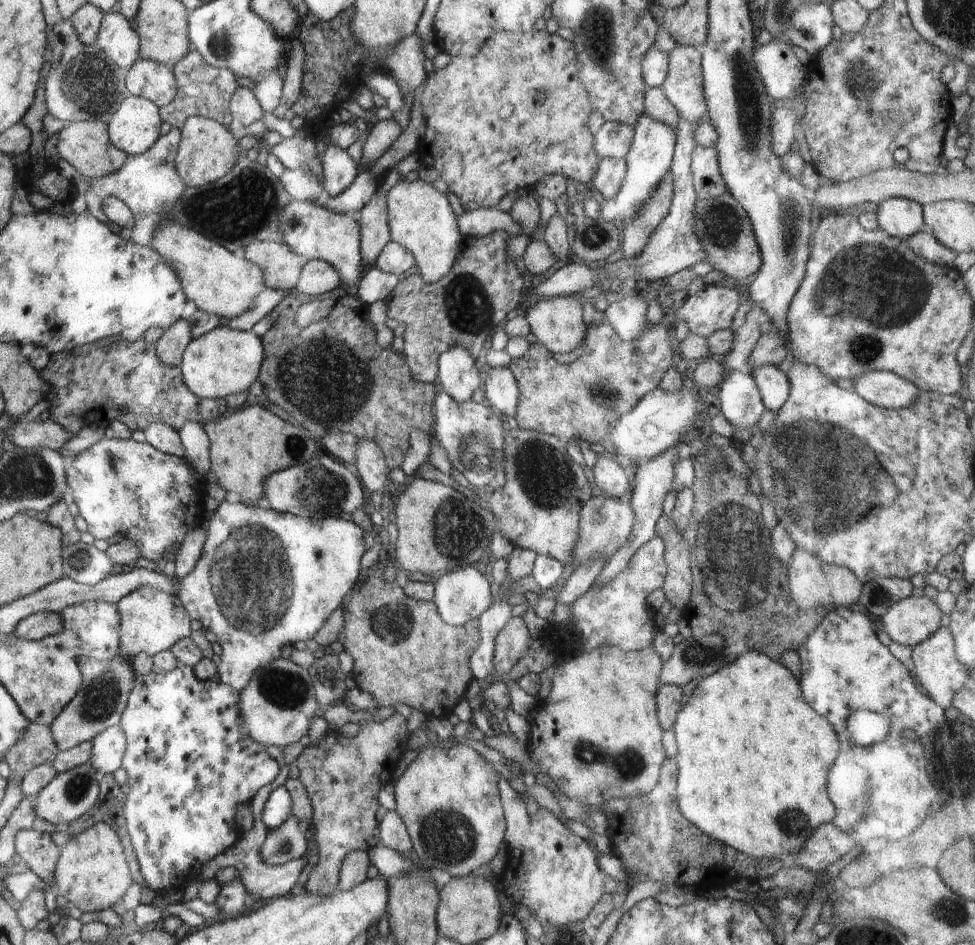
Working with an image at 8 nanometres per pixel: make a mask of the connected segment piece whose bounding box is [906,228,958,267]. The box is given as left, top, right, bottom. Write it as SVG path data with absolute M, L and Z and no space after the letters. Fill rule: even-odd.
M925 228L910 236L906 240L906 244L919 258L940 267L953 267L953 262L958 255L940 244Z

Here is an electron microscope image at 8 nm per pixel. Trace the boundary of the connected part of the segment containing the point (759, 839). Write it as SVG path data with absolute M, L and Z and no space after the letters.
M750 650L750 652L741 655L735 662L725 664L714 674L700 680L700 684L696 686L690 700L678 712L672 730L676 734L676 744L678 745L676 798L679 812L711 839L720 840L720 843L728 844L736 851L756 858L756 860L772 860L778 859L783 852L788 852L791 855L800 852L802 846L810 840L810 836L814 834L814 830L820 824L833 823L835 808L826 794L826 772L832 768L832 764L838 756L840 744L832 726L804 702L798 680L781 662L770 659L764 653Z

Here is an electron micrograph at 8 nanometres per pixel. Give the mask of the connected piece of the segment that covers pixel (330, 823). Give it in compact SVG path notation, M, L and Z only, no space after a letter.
M396 713L386 720L366 720L360 722L359 731L355 736L346 738L338 730L327 731L318 744L309 744L298 756L294 764L300 771L298 782L307 792L313 810L312 839L318 848L318 862L313 865L307 882L307 890L311 894L330 896L338 888L338 870L343 865L349 851L368 851L381 844L379 835L379 822L376 813L379 806L378 794L380 788L391 783L395 765L407 750L409 734L407 733L407 720Z

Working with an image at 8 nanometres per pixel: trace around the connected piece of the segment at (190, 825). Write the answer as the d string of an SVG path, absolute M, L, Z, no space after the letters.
M179 664L177 668L168 673L156 673L153 670L150 674L146 674L146 676L136 675L134 687L130 690L130 694L128 694L128 701L121 715L119 726L122 728L126 738L126 748L121 768L124 768L127 782L130 785L130 792L126 795L124 806L127 832L130 836L130 841L146 886L152 891L162 890L162 888L170 886L172 872L188 872L190 874L192 864L200 864L202 866L202 864L210 862L212 858L216 858L216 856L228 851L228 848L232 847L232 844L238 840L238 826L234 822L236 806L240 802L248 802L250 798L254 798L254 794L262 786L270 784L278 776L280 766L278 766L278 762L274 762L266 754L266 748L262 744L258 744L256 740L252 740L252 737L248 736L248 732L246 732L246 728L244 728L242 720L240 720L240 693L232 689L231 686L223 684L222 681L218 683L214 682L214 680L199 680L195 676L195 672L192 672L192 668L184 666L184 664Z

